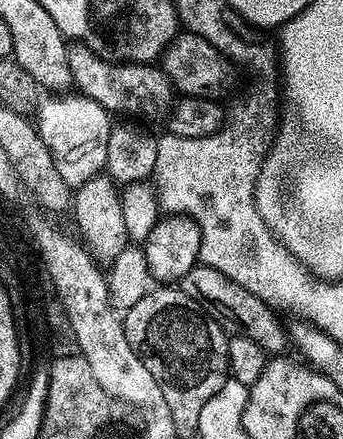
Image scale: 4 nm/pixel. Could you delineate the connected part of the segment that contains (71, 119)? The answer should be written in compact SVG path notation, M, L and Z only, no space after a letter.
M71 93L42 96L35 111L35 126L51 153L57 172L66 185L74 189L106 168L107 143L113 119L110 112L91 98L80 93L67 94Z

